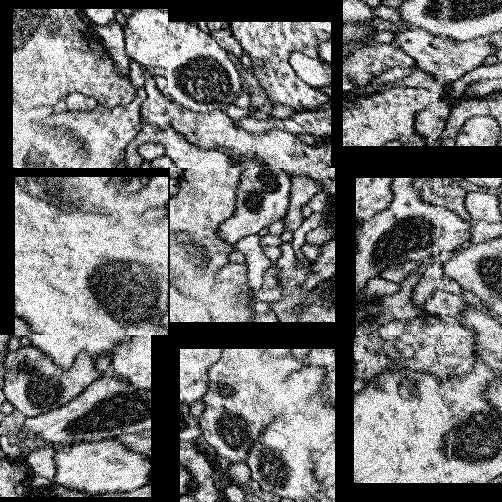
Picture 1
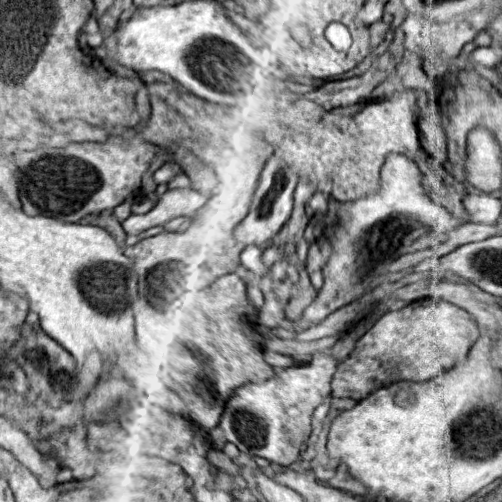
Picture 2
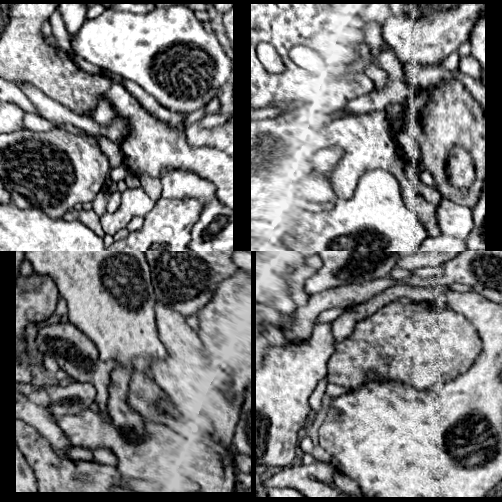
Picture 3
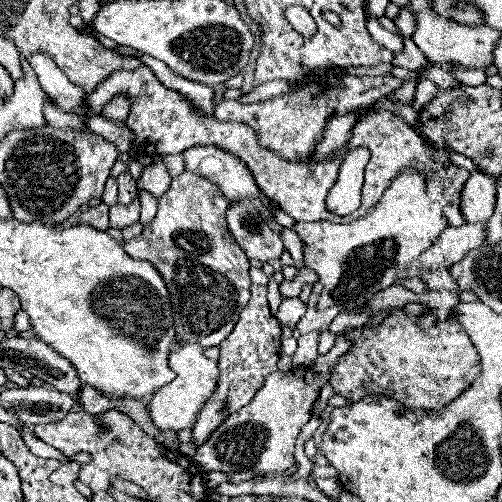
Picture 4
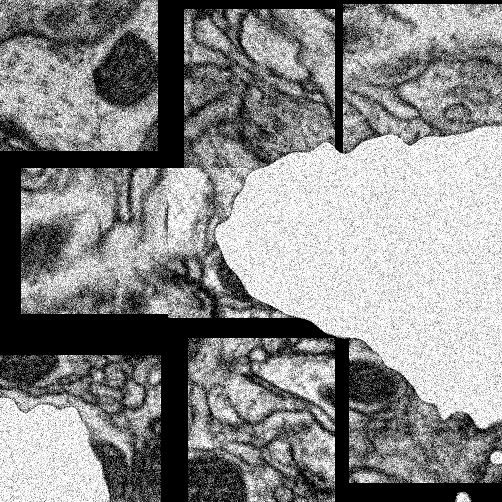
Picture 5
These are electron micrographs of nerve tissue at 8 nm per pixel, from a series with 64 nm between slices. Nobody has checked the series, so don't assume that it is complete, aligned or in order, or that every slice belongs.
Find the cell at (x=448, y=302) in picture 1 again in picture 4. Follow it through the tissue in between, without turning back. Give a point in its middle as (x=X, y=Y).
(x=421, y=473)

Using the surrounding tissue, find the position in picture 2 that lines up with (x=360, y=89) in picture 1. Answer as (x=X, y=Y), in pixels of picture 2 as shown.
(x=371, y=93)

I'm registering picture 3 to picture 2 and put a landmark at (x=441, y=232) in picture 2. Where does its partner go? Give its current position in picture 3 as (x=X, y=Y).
(x=419, y=242)

